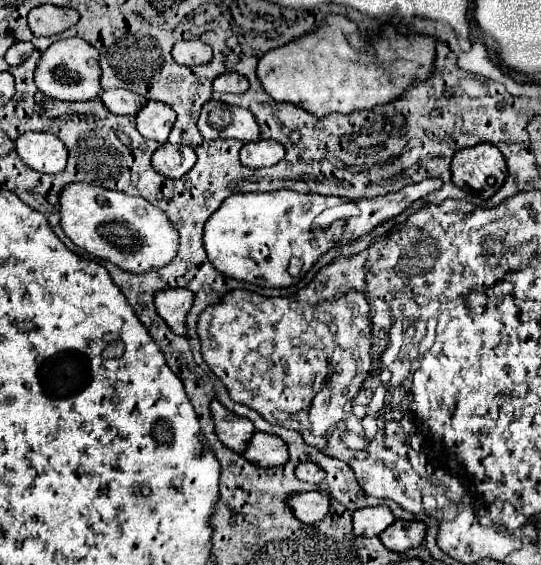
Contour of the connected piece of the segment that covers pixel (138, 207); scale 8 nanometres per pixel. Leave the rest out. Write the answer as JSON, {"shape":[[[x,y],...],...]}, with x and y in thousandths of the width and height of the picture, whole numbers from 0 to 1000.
{"shape":[[[126,324],[111,342],[111,384],[111,398],[137,434],[240,483],[303,473],[329,444],[325,405],[311,384],[266,349],[244,349],[166,324]]]}

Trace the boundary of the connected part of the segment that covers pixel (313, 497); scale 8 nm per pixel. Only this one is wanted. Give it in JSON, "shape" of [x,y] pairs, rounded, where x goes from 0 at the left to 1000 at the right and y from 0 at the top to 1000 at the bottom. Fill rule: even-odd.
{"shape":[[[562,869],[562,873],[540,873],[532,876],[532,897],[540,901],[543,915],[558,926],[588,926],[610,897],[610,887],[603,876],[588,869]]]}

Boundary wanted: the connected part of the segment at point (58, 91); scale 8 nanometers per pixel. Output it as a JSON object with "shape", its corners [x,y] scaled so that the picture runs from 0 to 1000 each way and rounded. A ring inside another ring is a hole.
{"shape":[[[148,65],[111,69],[96,76],[70,108],[70,119],[63,126],[63,143],[67,154],[96,175],[163,179],[181,172],[189,154],[185,154],[185,112],[181,112],[177,83],[170,83]]]}

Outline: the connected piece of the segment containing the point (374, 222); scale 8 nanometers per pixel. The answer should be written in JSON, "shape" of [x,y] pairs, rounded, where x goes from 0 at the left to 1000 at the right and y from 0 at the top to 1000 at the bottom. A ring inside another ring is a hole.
{"shape":[[[787,317],[773,327],[754,327],[736,342],[717,342],[695,352],[665,352],[658,356],[665,370],[665,384],[654,384],[640,395],[617,395],[599,409],[573,409],[580,384],[603,366],[617,366],[628,359],[628,349],[603,345],[555,345],[547,338],[518,335],[499,342],[440,342],[421,349],[403,373],[381,391],[377,402],[377,437],[388,465],[418,490],[458,497],[477,508],[532,508],[540,504],[540,487],[532,483],[536,455],[558,458],[558,476],[566,487],[573,473],[617,437],[632,437],[654,430],[669,416],[684,412],[699,398],[717,388],[739,381],[765,356],[802,342],[817,331],[817,317]]]}

